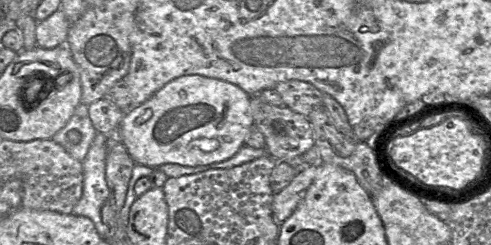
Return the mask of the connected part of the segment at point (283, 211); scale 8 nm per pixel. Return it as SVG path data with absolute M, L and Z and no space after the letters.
M311 164L304 169L297 170L297 174L290 184L279 193L274 194L272 213L278 225L282 224L297 208L307 189L318 174L321 164Z

